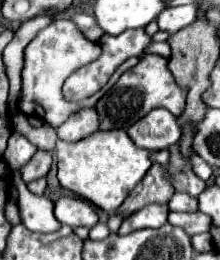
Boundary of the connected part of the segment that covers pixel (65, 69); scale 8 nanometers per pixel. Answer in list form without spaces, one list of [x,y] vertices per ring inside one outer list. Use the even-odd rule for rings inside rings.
[[[54,21],[48,27],[44,27],[26,47],[26,57],[24,57],[24,69],[22,69],[22,99],[18,103],[20,111],[24,111],[26,115],[36,115],[42,117],[42,120],[48,121],[52,127],[62,125],[74,111],[84,109],[84,107],[94,107],[96,101],[118,81],[118,77],[128,71],[130,67],[134,67],[138,63],[138,57],[130,57],[126,59],[110,77],[110,81],[106,83],[106,87],[102,87],[96,95],[82,99],[78,103],[70,103],[68,99],[64,99],[62,95],[62,85],[68,79],[68,75],[72,75],[78,67],[92,63],[96,57],[100,57],[100,45],[88,41],[72,21]]]

